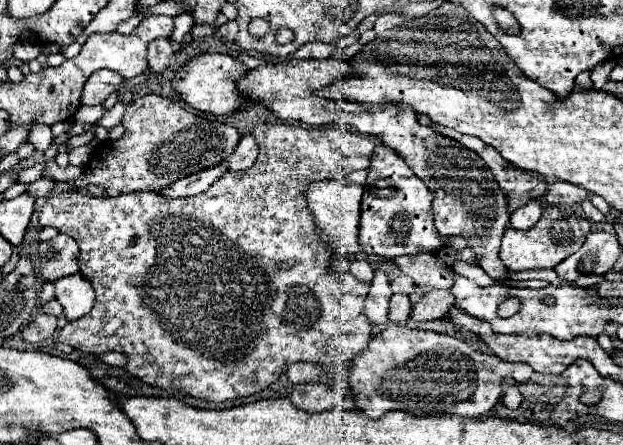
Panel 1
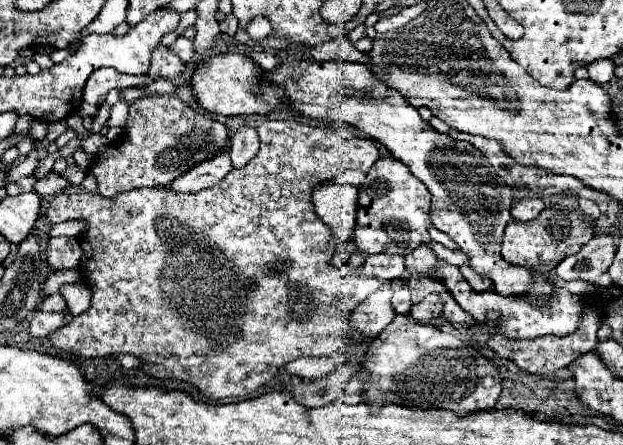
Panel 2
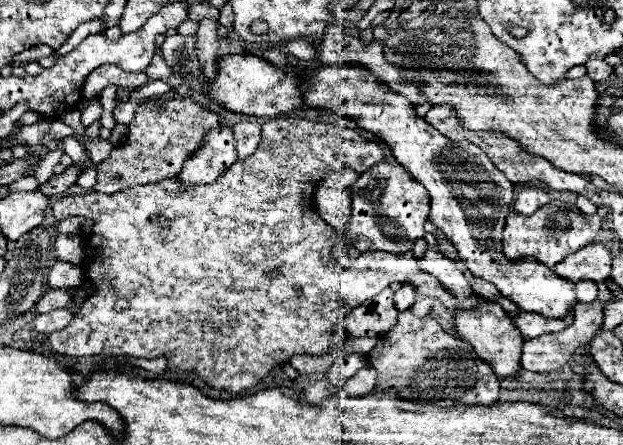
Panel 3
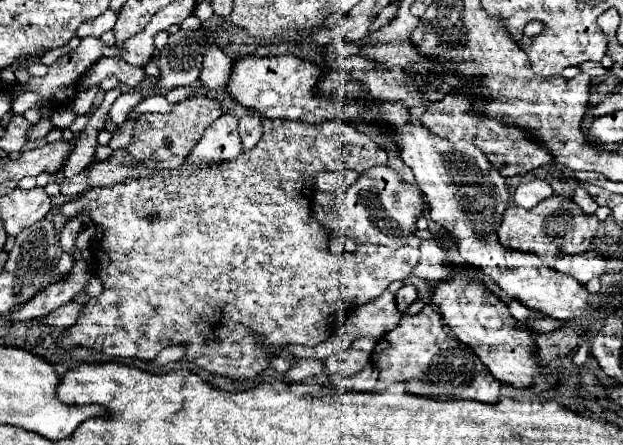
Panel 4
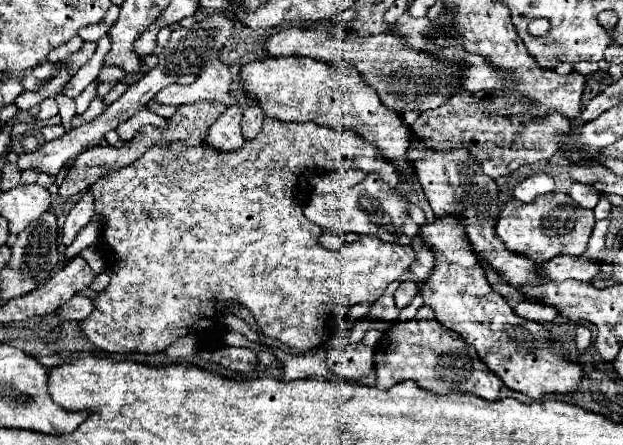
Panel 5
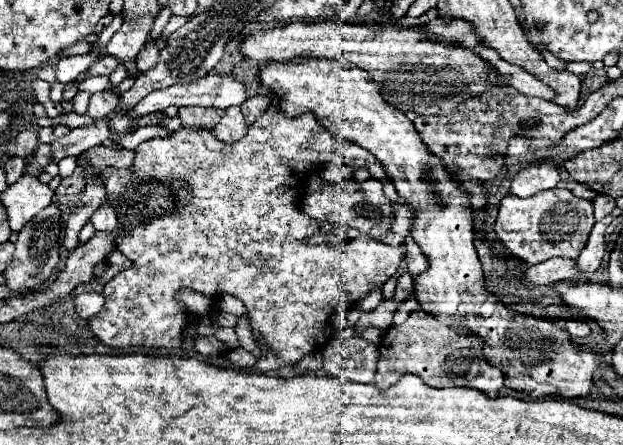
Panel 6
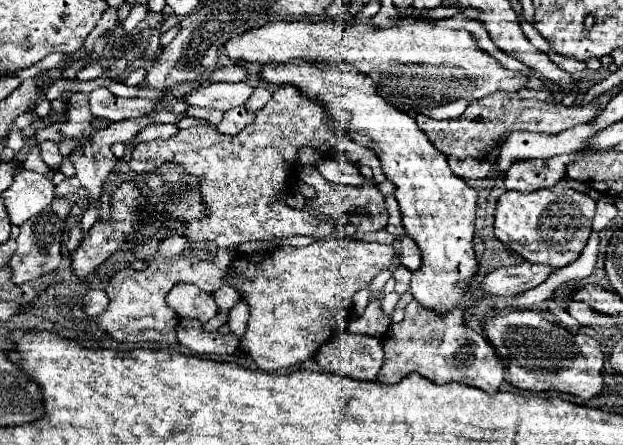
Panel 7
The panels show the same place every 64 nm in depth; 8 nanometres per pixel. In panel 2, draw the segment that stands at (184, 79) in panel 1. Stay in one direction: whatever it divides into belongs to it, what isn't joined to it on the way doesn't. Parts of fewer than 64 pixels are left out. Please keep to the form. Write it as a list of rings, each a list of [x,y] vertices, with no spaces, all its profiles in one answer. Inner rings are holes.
[[[218,54],[204,58],[204,62],[194,70],[190,86],[196,102],[212,114],[270,114],[274,110],[280,110],[276,108],[276,98],[280,96],[276,96],[276,88],[260,84],[262,74],[264,72],[242,54]]]

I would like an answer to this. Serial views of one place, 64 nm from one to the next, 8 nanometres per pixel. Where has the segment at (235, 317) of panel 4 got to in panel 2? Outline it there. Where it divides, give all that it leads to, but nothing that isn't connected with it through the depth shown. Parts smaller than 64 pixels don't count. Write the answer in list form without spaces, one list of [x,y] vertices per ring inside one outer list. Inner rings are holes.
[[[266,120],[258,126],[258,134],[260,134],[260,152],[244,168],[230,170],[228,176],[224,176],[224,180],[220,180],[216,186],[212,186],[204,192],[198,192],[198,194],[176,194],[176,192],[168,192],[168,188],[140,188],[140,190],[124,192],[124,194],[118,194],[112,198],[104,198],[96,192],[80,192],[80,194],[58,194],[50,200],[50,204],[46,208],[46,218],[50,224],[68,222],[68,220],[84,220],[88,224],[88,230],[80,238],[80,246],[82,246],[82,254],[84,254],[80,260],[80,270],[82,270],[82,276],[92,290],[92,306],[84,314],[72,318],[66,326],[58,328],[50,336],[50,342],[54,348],[60,348],[60,350],[70,352],[70,354],[80,354],[86,358],[130,352],[136,358],[140,358],[140,370],[146,376],[160,378],[160,380],[182,380],[182,382],[188,382],[194,388],[198,388],[198,392],[204,394],[206,398],[220,400],[226,396],[246,396],[246,394],[258,390],[268,380],[272,380],[282,366],[296,360],[298,356],[320,358],[320,356],[332,356],[336,352],[346,354],[352,348],[352,344],[366,342],[366,340],[360,340],[358,332],[350,332],[348,318],[350,318],[352,310],[370,292],[374,292],[382,286],[380,280],[390,283],[406,275],[404,257],[388,254],[370,255],[362,270],[362,273],[368,272],[368,276],[352,272],[350,276],[342,278],[342,272],[330,264],[330,258],[334,256],[336,242],[332,240],[332,234],[320,222],[320,218],[316,218],[316,212],[314,212],[312,202],[310,202],[310,194],[318,182],[334,180],[336,176],[340,176],[348,168],[358,168],[358,170],[368,172],[370,166],[380,156],[376,142],[368,136],[356,136],[354,132],[350,132],[346,128],[336,130],[336,128],[308,126],[308,124],[302,124],[298,120]]]

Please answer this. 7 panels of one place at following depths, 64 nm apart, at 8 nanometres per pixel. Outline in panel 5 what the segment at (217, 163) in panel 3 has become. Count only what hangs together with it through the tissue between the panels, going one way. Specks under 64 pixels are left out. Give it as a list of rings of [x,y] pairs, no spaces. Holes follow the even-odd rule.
[[[230,106],[210,128],[202,144],[208,148],[216,148],[220,152],[234,152],[244,144],[242,132],[240,132],[240,106]]]

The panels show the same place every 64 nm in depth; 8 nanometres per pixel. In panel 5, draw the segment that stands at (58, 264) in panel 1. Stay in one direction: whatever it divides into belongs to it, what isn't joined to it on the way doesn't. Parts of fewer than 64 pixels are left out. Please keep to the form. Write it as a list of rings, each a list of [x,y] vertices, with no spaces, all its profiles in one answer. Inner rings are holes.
[[[84,192],[82,200],[70,210],[68,220],[62,228],[62,244],[70,246],[72,240],[76,238],[76,234],[92,220],[94,212],[92,212],[92,196],[88,196],[88,192]]]

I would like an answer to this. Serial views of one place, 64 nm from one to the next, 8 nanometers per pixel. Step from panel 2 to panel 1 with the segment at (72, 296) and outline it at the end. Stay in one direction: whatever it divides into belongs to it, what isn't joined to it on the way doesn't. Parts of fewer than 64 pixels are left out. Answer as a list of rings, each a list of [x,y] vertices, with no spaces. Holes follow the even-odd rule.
[[[80,272],[60,278],[54,284],[54,290],[56,300],[62,304],[64,316],[68,320],[78,320],[86,316],[94,306],[94,288]]]

